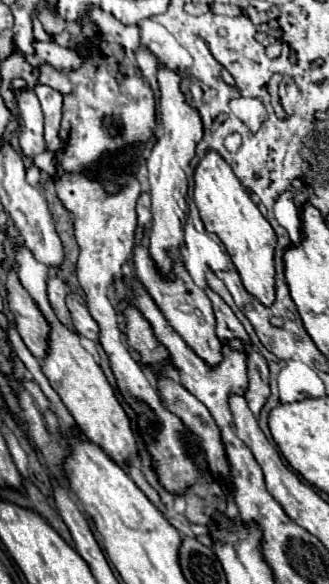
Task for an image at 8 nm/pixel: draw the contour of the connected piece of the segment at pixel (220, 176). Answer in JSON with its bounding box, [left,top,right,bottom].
[194,152,276,306]

